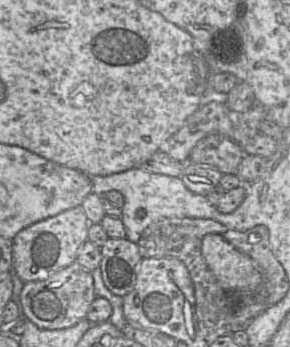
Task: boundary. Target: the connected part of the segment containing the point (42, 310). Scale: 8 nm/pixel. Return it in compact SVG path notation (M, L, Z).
M73 262L71 265L51 273L45 279L24 282L20 294L21 315L41 329L69 328L86 318L95 297L92 273L79 263Z

